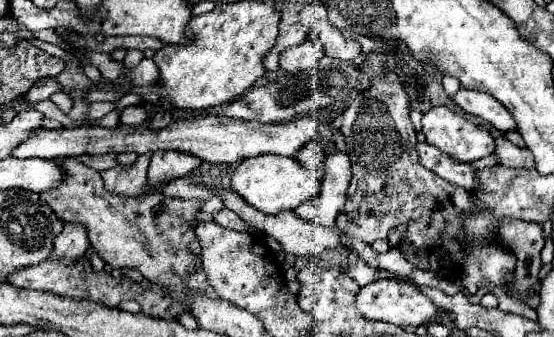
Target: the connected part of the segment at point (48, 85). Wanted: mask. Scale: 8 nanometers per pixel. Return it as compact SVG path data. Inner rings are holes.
M50 76L50 78L40 78L38 84L32 90L28 90L28 94L24 98L28 102L40 102L40 100L48 100L54 92L64 92L64 88L60 86L60 82L54 76Z

